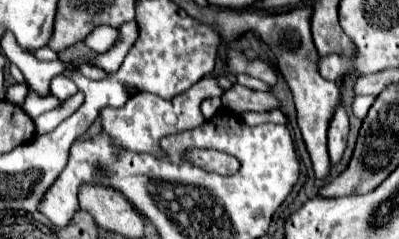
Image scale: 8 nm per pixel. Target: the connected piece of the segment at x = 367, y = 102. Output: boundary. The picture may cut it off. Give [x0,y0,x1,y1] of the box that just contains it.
[352,96,374,120]

